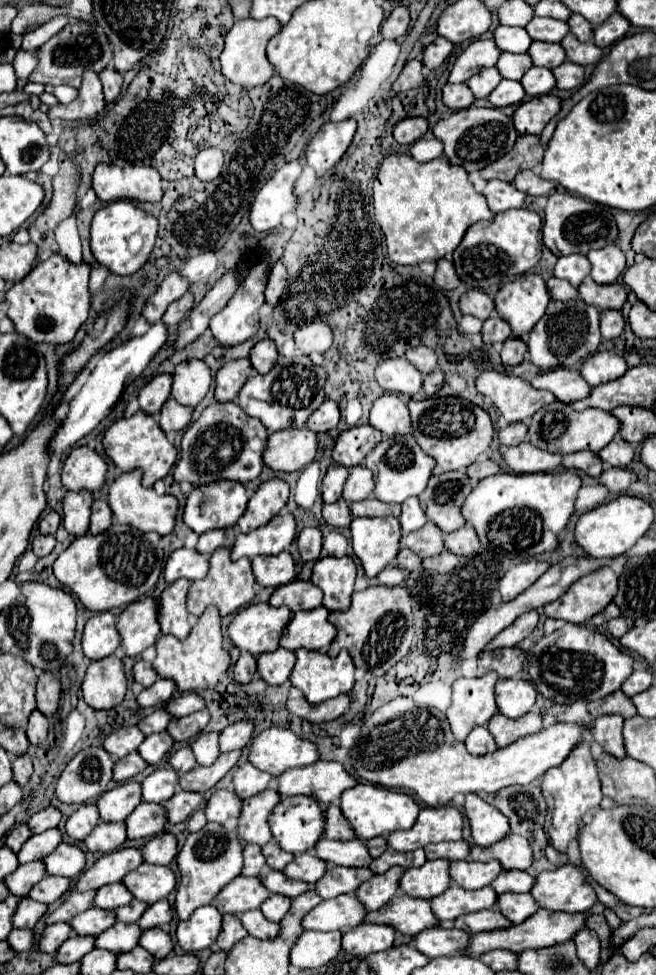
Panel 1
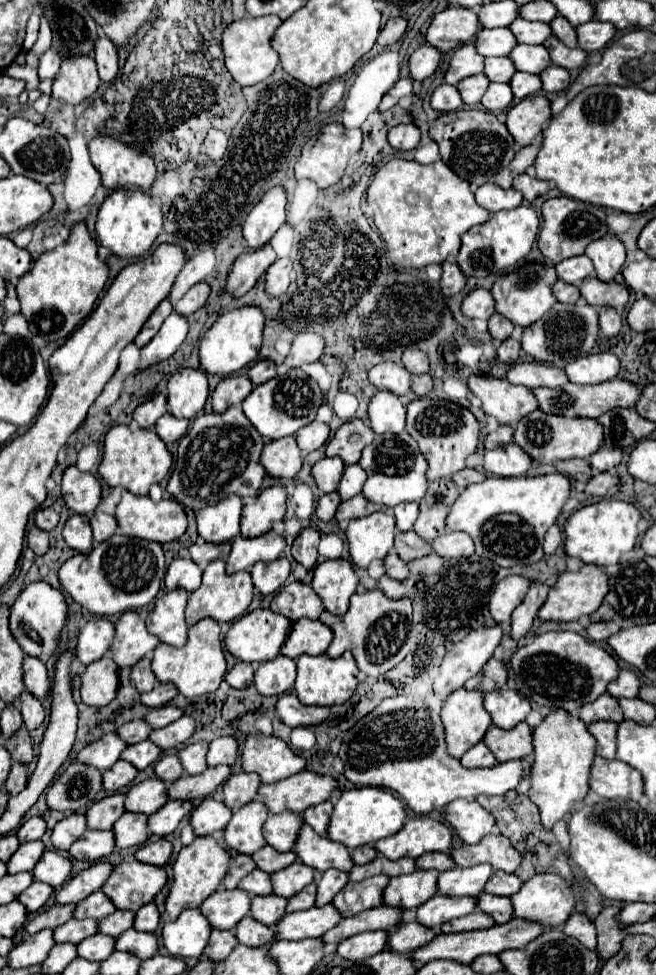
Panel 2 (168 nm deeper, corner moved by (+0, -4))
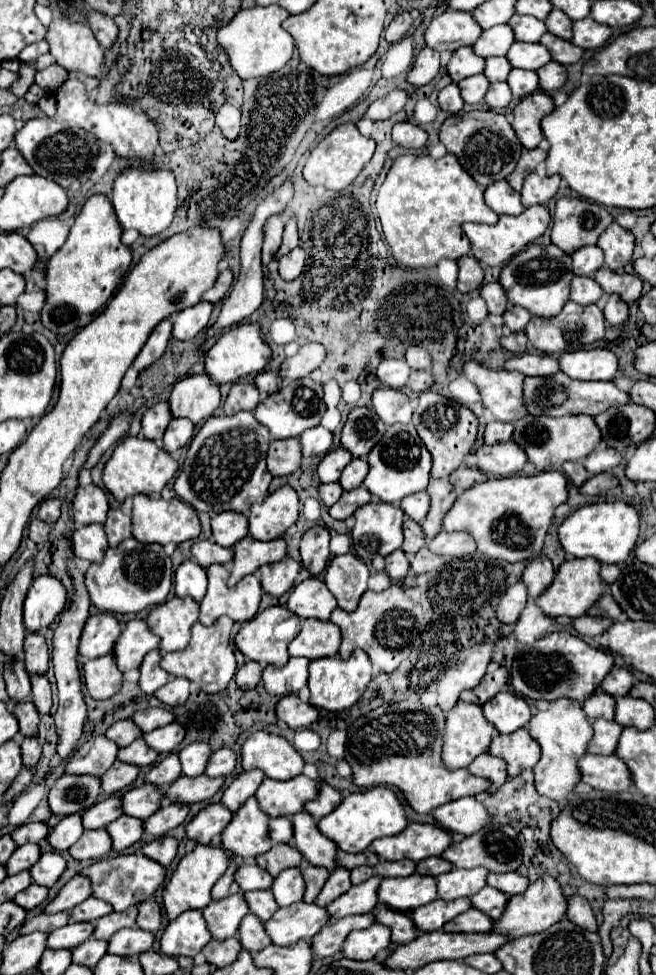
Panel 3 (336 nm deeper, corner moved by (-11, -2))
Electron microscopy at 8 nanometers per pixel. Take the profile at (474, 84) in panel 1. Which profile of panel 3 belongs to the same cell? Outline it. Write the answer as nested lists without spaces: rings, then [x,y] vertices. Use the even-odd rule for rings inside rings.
[[[475,74],[475,76],[465,78],[459,84],[459,88],[461,88],[461,96],[467,104],[477,104],[485,98],[487,88],[489,88],[489,80],[485,78],[485,74]]]

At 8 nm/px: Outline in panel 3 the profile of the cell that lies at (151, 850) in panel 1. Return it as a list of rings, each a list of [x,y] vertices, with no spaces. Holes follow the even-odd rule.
[[[161,836],[161,838],[151,840],[149,844],[143,844],[141,852],[143,852],[147,858],[157,860],[157,862],[163,864],[163,866],[169,866],[169,864],[173,862],[175,854],[177,854],[177,846],[179,846],[179,842],[177,842],[175,838],[171,838],[171,836]]]

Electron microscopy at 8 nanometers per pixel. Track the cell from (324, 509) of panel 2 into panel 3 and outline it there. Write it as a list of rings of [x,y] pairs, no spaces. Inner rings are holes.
[[[331,482],[331,484],[321,484],[319,486],[319,498],[323,500],[323,504],[327,508],[331,508],[341,498],[341,494],[343,494],[343,488],[341,488],[339,482],[335,482],[335,484]]]

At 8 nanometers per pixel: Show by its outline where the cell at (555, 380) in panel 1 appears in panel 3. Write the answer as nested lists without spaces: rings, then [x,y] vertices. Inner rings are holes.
[[[521,354],[505,362],[505,370],[517,370],[525,376],[553,376],[561,372],[559,360],[549,354]]]

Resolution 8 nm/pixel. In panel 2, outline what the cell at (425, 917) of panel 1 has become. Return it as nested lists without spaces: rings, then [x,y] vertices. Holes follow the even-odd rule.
[[[378,906],[378,908],[370,908],[366,912],[360,912],[356,916],[342,918],[342,924],[338,924],[330,932],[326,932],[326,936],[322,936],[322,942],[328,944],[328,946],[334,946],[340,940],[346,940],[346,938],[350,938],[354,934],[360,934],[360,932],[366,932],[366,930],[394,928],[398,922],[402,922],[400,914],[402,914],[400,908]]]

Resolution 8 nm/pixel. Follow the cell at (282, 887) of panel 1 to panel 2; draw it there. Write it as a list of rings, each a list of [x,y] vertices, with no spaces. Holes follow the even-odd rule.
[[[254,870],[250,872],[250,876],[242,878],[238,882],[238,888],[240,890],[246,890],[248,894],[256,894],[256,896],[266,896],[266,894],[272,894],[272,880],[266,872],[262,870]]]

